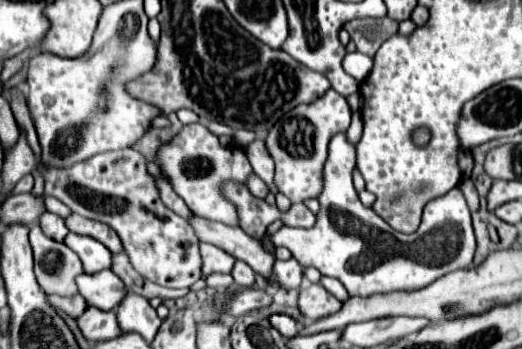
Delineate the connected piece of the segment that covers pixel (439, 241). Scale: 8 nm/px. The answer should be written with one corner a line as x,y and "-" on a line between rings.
345,133
335,135
329,143
329,149
331,151
323,167
323,191
321,197
317,197
321,207
315,215
315,227
281,227
271,237
275,247
287,247
303,267
315,267
321,271
321,275
339,279
349,295
361,297
373,293
421,289
449,271
467,269
471,265
475,253
475,235
467,201
457,187
429,201
425,205
419,231
403,235
391,229
373,209
361,205
349,179
355,167
353,153
343,153
343,149
355,147
345,139

